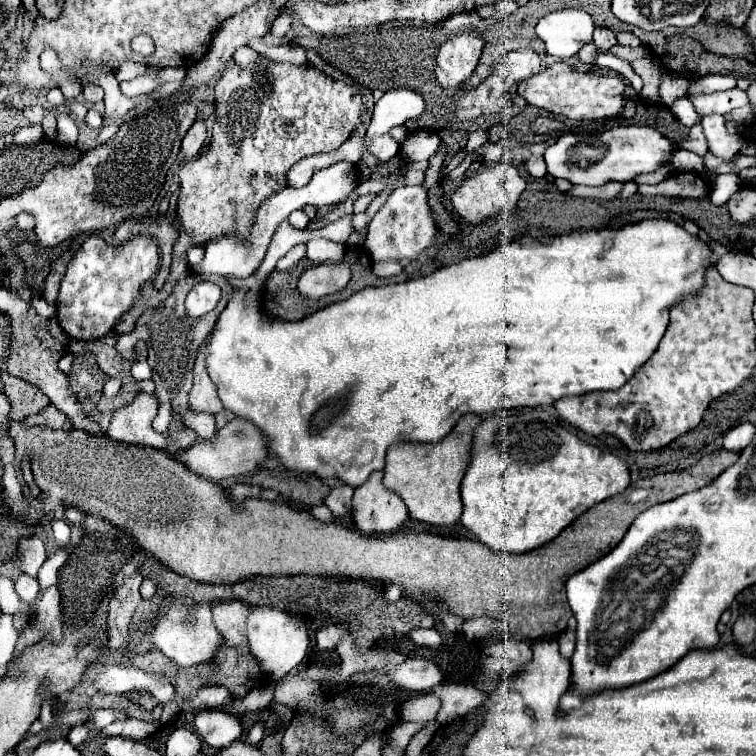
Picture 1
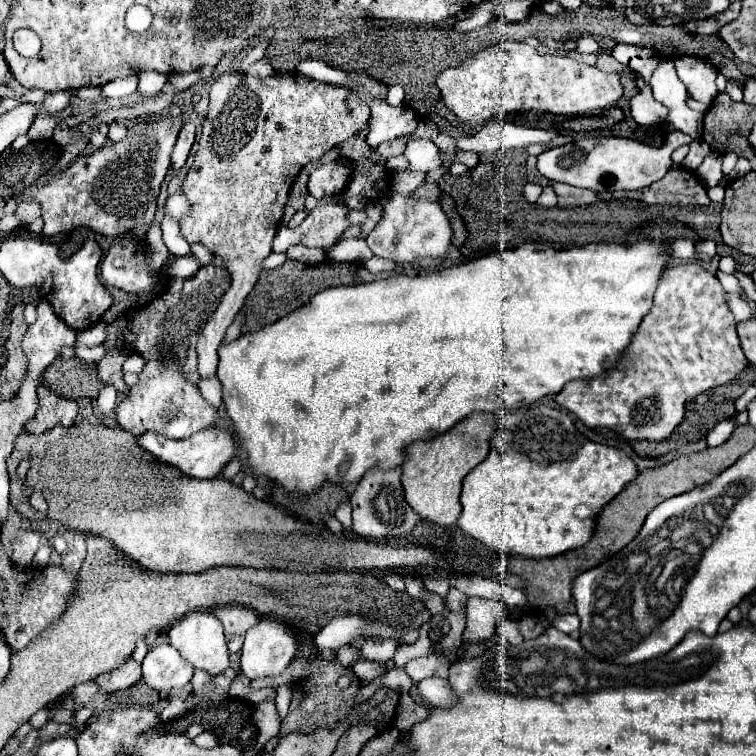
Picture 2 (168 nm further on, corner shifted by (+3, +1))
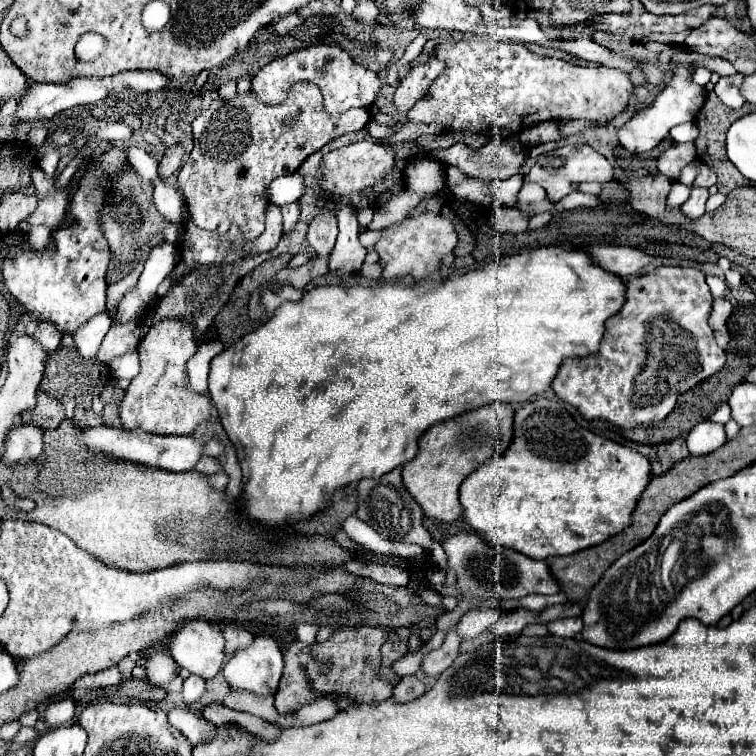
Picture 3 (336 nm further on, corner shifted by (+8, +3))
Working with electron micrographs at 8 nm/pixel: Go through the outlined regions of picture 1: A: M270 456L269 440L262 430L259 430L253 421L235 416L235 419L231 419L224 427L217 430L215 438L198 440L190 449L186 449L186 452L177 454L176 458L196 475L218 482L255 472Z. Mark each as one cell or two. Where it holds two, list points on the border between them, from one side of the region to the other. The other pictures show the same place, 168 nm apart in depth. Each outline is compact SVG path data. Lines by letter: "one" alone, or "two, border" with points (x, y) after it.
A: one

